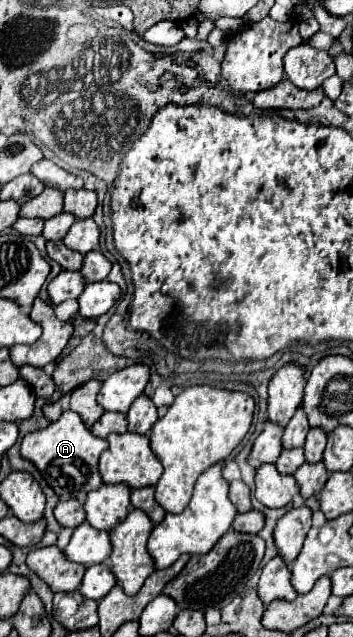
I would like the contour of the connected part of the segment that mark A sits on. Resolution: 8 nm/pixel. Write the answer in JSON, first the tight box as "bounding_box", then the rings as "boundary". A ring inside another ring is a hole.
{"bounding_box":[20,411,106,503],"boundary":[[[64,411],[58,421],[50,423],[44,429],[28,433],[22,439],[20,453],[24,459],[30,459],[40,469],[42,477],[60,499],[80,499],[84,503],[86,495],[102,485],[98,459],[106,447],[106,439],[92,435],[92,431],[82,423],[78,413]]]}

